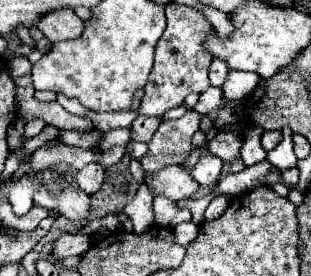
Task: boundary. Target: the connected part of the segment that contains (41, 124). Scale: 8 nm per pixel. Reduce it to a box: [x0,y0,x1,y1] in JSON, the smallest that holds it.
[19,118,46,150]

